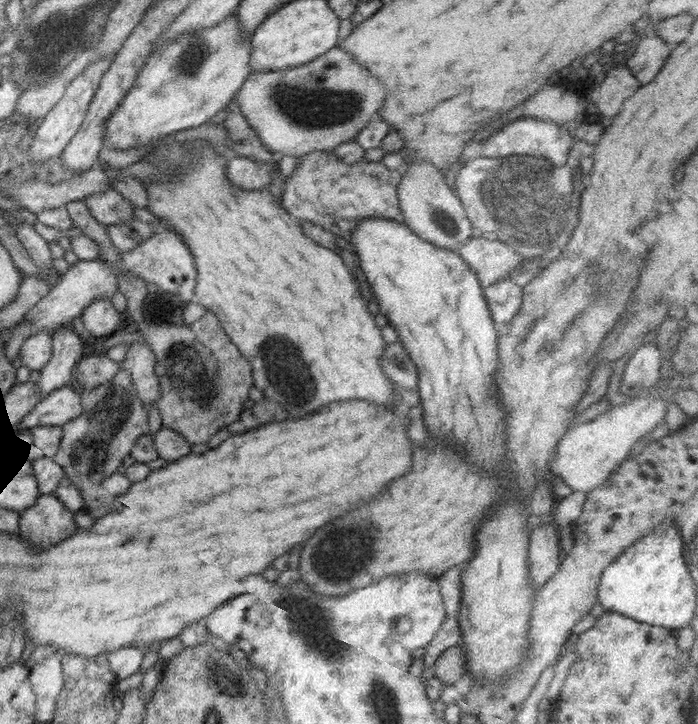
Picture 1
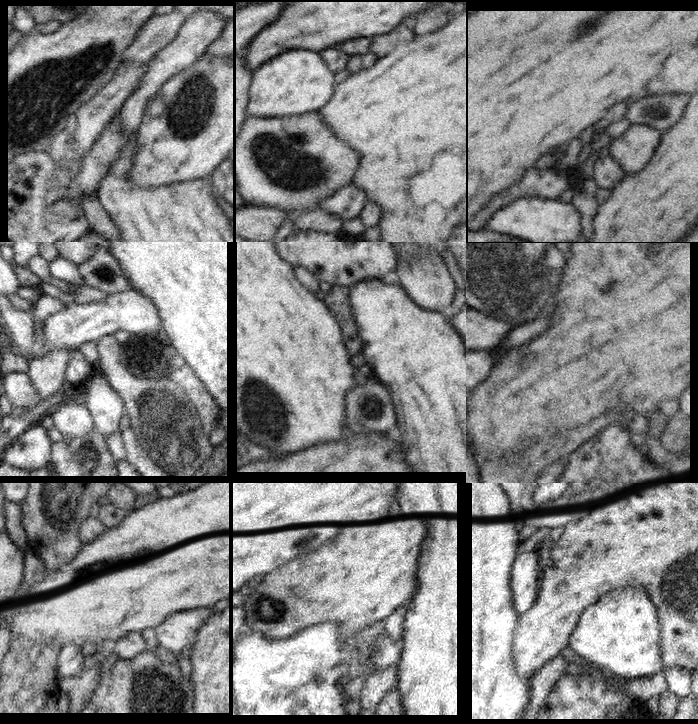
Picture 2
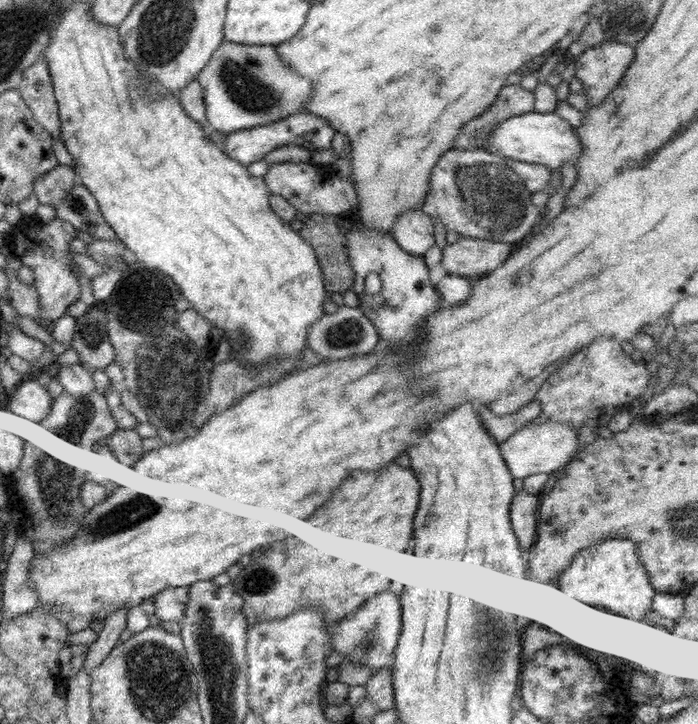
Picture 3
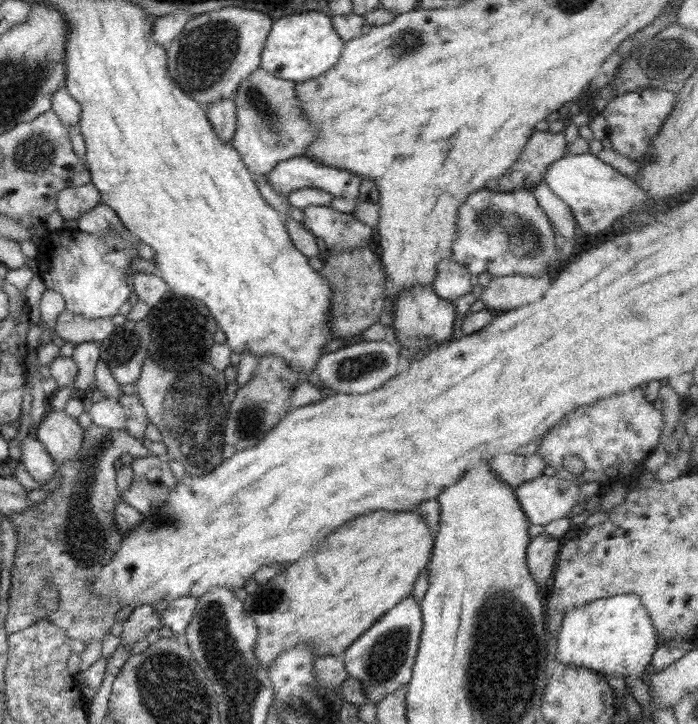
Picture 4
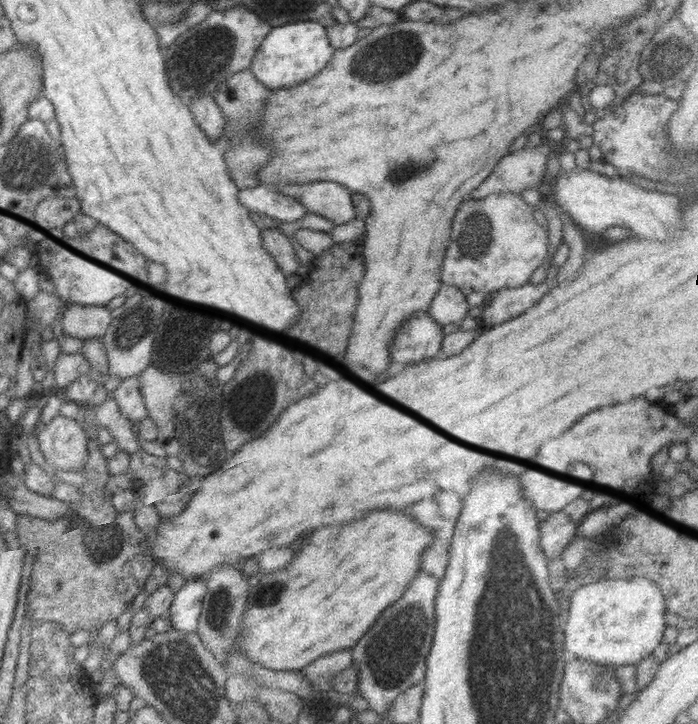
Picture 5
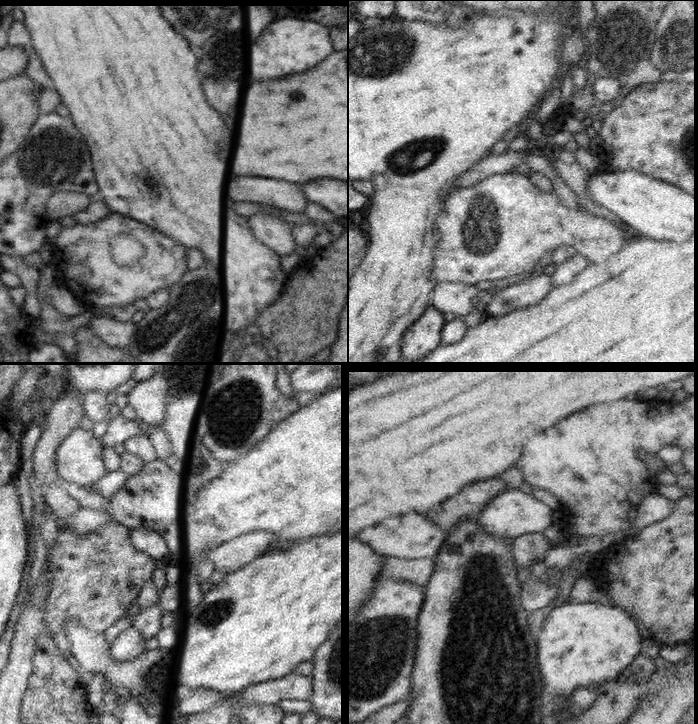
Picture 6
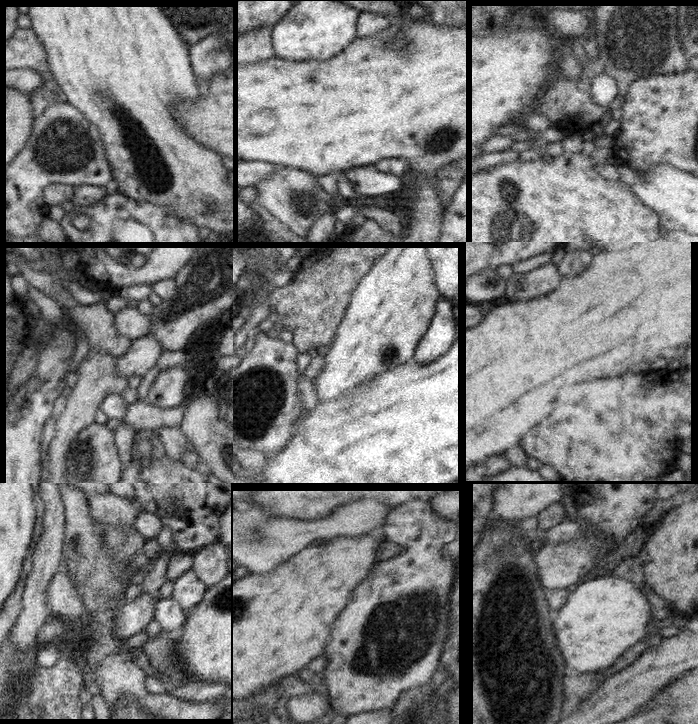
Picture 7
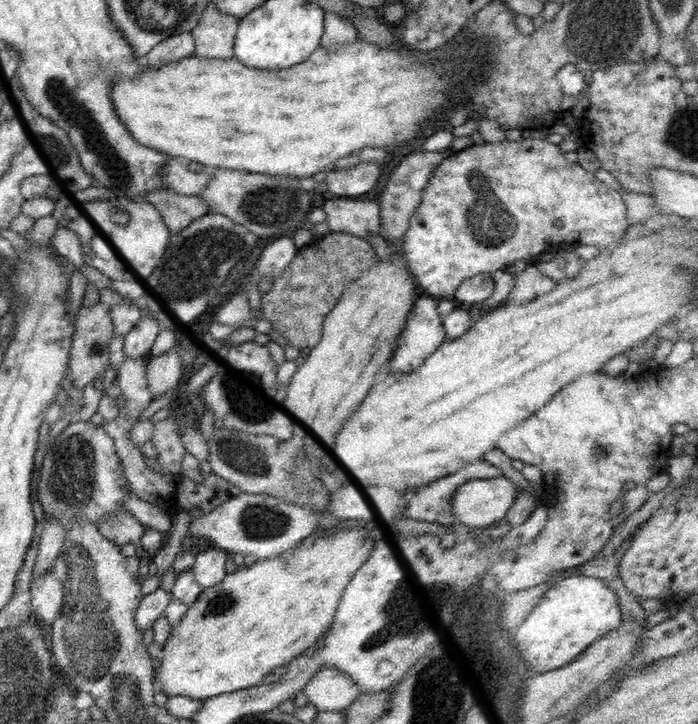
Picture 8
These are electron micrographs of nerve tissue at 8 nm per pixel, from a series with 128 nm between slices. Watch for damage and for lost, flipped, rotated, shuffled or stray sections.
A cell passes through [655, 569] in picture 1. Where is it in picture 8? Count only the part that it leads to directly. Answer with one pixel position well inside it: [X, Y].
[578, 610]

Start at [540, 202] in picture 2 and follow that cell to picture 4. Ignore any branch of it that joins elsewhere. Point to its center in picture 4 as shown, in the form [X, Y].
[596, 194]

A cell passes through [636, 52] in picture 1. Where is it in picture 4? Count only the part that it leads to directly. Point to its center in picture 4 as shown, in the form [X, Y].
[633, 120]

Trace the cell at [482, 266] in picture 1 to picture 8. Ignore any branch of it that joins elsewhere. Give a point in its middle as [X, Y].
[528, 284]

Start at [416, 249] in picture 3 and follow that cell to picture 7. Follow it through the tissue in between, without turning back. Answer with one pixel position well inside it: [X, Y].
[485, 287]

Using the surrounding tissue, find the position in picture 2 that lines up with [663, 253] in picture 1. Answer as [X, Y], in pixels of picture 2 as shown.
[635, 328]

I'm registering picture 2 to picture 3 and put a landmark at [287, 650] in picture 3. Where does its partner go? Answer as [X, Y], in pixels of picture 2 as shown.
[284, 678]

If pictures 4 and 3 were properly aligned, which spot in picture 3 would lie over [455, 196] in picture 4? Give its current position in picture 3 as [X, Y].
[424, 157]

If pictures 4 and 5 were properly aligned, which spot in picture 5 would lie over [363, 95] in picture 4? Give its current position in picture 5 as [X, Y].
[351, 105]

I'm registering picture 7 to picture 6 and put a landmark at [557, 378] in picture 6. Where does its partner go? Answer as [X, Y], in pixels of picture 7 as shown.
[565, 350]

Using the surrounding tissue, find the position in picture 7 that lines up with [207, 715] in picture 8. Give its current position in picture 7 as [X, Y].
[204, 710]

